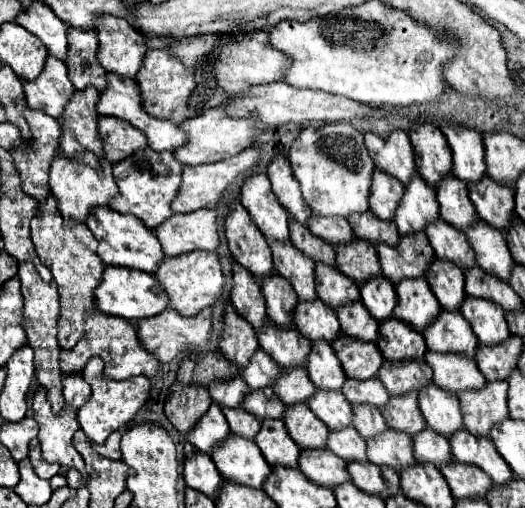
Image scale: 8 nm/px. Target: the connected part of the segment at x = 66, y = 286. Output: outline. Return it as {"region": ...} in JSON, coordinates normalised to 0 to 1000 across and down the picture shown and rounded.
{"region":[[[93,382],[93,390],[86,394],[90,398],[74,398],[74,413],[59,433],[59,472],[67,480],[67,492],[78,516],[97,531],[101,551],[109,555],[112,598],[116,598],[109,669],[116,685],[131,689],[158,661],[158,618],[181,606],[177,571],[192,555],[196,516],[181,500],[185,472],[170,457],[170,449],[154,437],[139,437],[139,445],[131,445],[131,437],[116,429],[116,417],[109,413],[109,394],[101,394],[101,382]]]}

